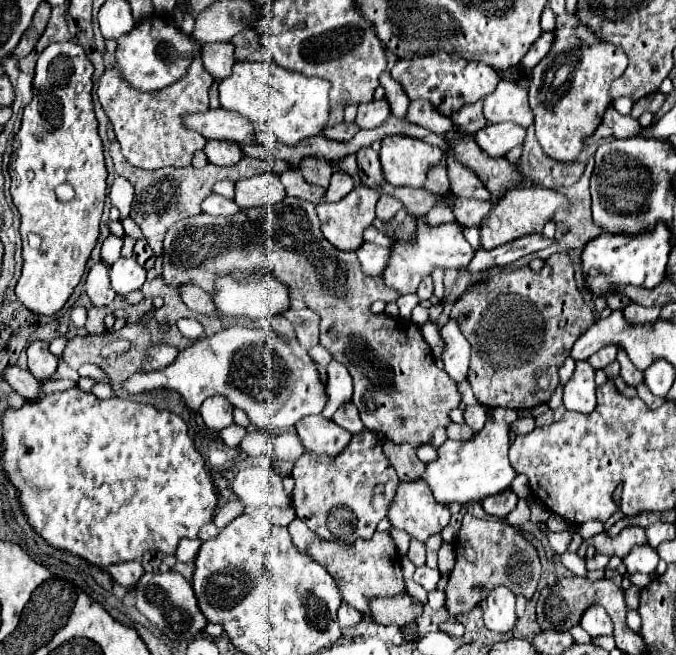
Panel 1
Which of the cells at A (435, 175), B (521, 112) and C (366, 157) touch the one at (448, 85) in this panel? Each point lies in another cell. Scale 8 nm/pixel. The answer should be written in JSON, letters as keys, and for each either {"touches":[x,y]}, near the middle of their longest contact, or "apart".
{"A":"apart","B":{"touches":[493,90]},"C":"apart"}

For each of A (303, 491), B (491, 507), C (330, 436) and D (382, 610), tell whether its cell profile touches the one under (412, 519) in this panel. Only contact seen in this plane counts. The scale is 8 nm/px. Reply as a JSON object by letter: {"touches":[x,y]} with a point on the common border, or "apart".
{"A":{"touches":[391,500]},"B":"apart","C":"apart","D":"apart"}

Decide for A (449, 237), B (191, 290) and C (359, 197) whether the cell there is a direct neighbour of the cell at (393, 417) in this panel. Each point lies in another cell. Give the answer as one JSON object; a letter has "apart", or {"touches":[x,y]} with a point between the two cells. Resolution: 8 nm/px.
{"A":{"touches":[388,286]},"B":{"touches":[194,284]},"C":{"touches":[324,236]}}

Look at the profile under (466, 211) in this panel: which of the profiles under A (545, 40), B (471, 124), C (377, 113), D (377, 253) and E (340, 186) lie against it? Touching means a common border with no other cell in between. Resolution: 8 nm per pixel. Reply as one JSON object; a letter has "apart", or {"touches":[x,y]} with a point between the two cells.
{"A":"apart","B":"apart","C":"apart","D":"apart","E":"apart"}

